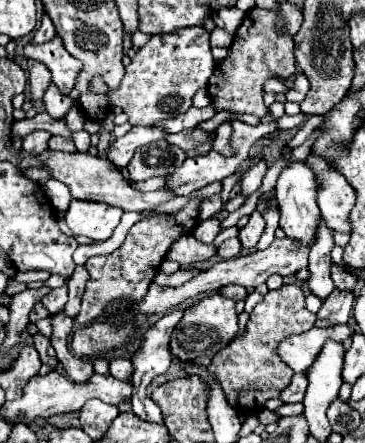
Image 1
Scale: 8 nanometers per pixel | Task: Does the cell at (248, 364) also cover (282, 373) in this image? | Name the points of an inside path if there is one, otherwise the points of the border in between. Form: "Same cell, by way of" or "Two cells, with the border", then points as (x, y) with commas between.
Same cell, by way of (262, 373)

